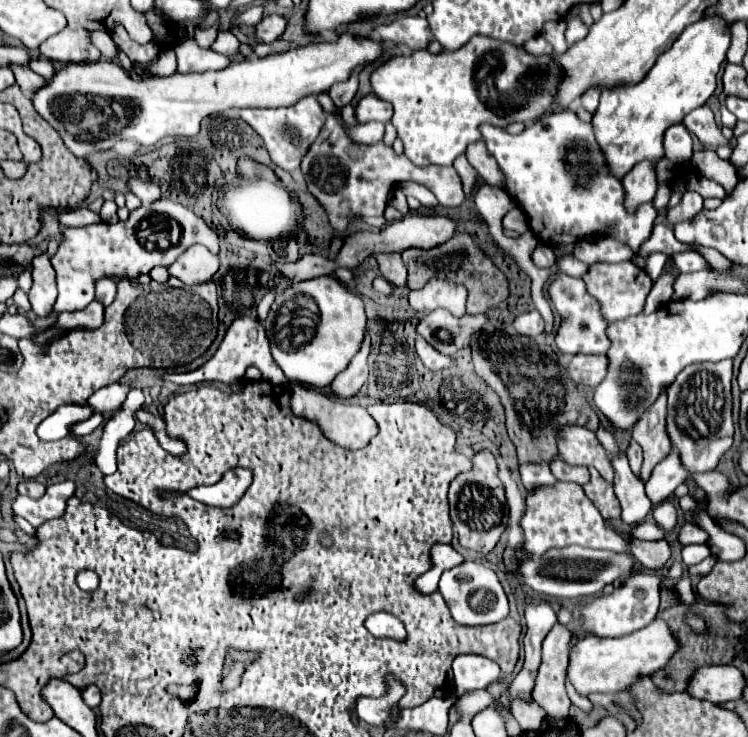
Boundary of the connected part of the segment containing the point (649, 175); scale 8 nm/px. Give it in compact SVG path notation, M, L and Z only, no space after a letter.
M642 160L642 164L636 164L626 176L624 176L624 188L626 188L626 208L636 208L644 202L650 202L658 190L656 182L656 164L650 164L648 160Z

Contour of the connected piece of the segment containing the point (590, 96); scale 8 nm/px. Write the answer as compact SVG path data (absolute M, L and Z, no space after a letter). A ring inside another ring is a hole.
M590 88L582 94L582 106L588 110L588 112L594 112L598 108L598 98L600 98L600 90L598 88Z

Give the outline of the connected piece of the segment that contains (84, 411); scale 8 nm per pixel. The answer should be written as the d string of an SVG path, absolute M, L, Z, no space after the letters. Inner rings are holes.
M60 406L38 426L38 436L42 440L60 440L64 436L72 436L70 428L82 420L88 420L92 414L94 410L90 406Z

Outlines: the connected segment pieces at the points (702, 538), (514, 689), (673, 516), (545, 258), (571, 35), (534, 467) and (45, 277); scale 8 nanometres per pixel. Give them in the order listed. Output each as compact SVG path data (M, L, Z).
M688 522L688 524L682 526L678 542L680 544L706 544L708 542L708 534L700 526Z
M522 670L510 684L510 692L516 696L516 694L526 694L534 688L534 682L536 682L536 670Z
M662 502L653 510L653 518L665 532L670 532L678 524L678 514L671 502Z
M537 246L532 254L534 264L538 268L552 268L555 263L555 255L548 246Z
M571 16L566 23L565 38L568 41L568 44L574 44L578 40L582 40L588 32L588 26L584 22L580 22L579 16Z
M520 464L520 476L528 490L542 484L554 484L554 474L548 464Z
M46 254L34 258L32 262L32 290L30 290L30 304L32 310L44 318L50 314L56 302L55 270L50 258Z

